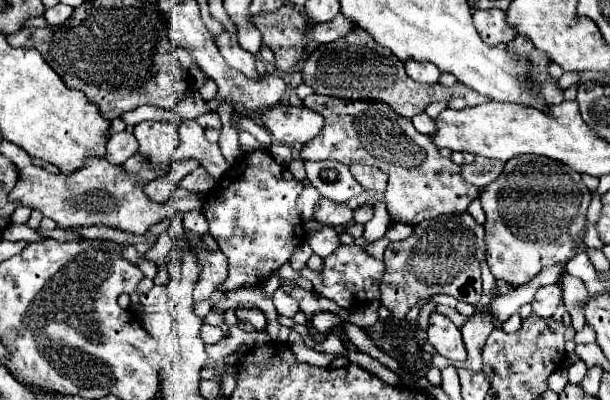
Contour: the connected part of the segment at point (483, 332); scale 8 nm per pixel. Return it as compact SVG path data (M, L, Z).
M476 305L474 315L462 325L462 337L468 349L468 359L454 363L454 367L466 367L470 371L482 371L482 347L494 329L494 313L488 305Z

